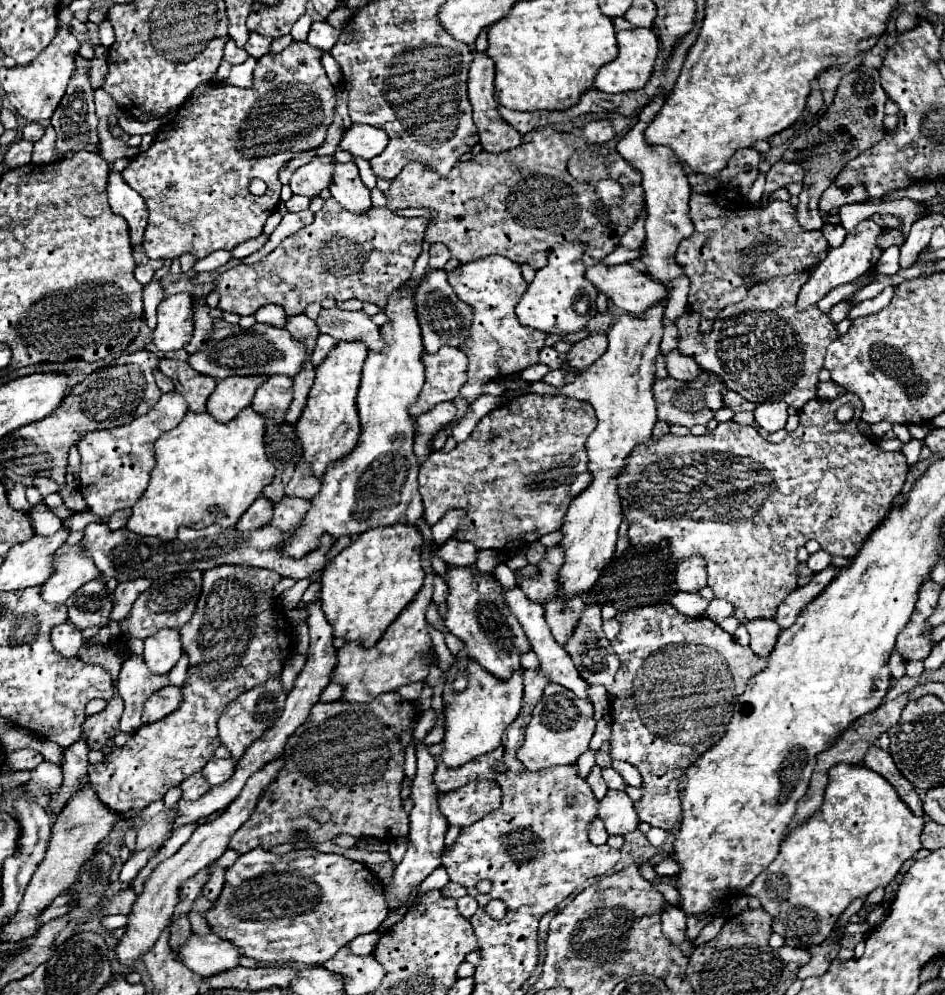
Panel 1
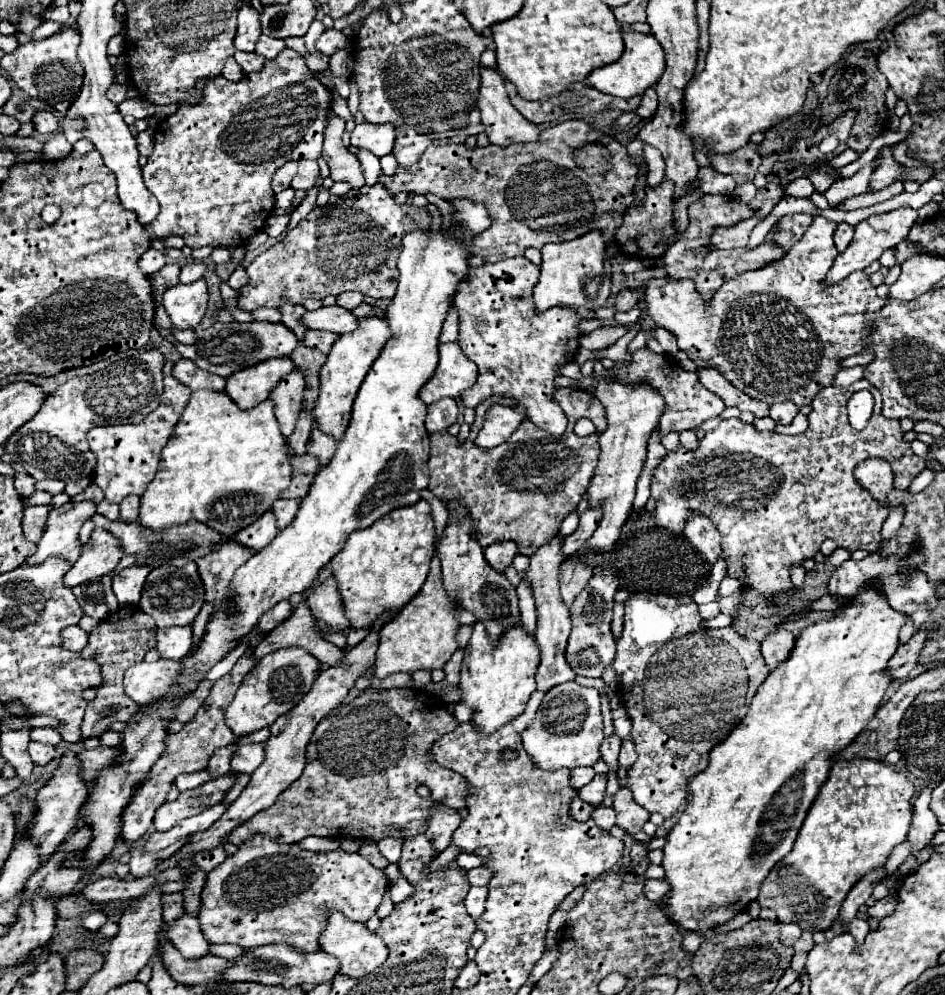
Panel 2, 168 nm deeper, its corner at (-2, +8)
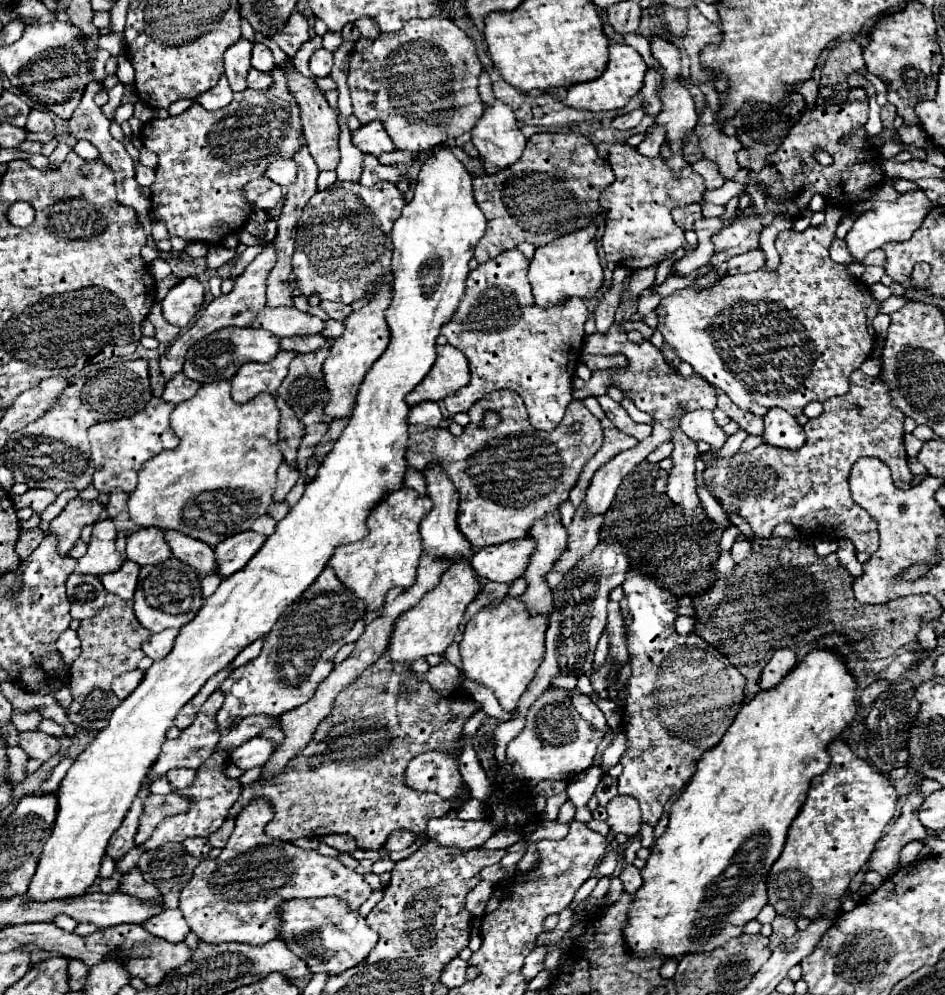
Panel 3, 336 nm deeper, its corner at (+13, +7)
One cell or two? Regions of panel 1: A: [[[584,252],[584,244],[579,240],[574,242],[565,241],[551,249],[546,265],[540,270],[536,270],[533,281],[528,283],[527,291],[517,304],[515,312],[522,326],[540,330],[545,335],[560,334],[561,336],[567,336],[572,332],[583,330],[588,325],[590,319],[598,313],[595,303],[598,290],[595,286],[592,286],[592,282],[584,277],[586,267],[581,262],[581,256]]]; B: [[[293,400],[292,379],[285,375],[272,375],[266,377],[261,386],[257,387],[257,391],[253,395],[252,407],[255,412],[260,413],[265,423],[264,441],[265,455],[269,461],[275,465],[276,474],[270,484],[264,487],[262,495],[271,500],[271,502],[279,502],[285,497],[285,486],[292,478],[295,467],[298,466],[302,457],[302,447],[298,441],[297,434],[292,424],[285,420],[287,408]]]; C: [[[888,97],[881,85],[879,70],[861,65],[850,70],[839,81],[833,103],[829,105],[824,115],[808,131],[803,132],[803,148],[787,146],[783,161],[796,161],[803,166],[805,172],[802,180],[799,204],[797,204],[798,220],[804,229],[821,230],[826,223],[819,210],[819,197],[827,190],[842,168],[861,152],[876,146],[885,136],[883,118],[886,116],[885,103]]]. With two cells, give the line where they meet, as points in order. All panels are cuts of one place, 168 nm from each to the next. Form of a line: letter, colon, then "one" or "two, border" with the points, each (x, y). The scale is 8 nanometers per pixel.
A: one
B: two, border (260, 414), (265, 413), (277, 422), (285, 420)
C: one

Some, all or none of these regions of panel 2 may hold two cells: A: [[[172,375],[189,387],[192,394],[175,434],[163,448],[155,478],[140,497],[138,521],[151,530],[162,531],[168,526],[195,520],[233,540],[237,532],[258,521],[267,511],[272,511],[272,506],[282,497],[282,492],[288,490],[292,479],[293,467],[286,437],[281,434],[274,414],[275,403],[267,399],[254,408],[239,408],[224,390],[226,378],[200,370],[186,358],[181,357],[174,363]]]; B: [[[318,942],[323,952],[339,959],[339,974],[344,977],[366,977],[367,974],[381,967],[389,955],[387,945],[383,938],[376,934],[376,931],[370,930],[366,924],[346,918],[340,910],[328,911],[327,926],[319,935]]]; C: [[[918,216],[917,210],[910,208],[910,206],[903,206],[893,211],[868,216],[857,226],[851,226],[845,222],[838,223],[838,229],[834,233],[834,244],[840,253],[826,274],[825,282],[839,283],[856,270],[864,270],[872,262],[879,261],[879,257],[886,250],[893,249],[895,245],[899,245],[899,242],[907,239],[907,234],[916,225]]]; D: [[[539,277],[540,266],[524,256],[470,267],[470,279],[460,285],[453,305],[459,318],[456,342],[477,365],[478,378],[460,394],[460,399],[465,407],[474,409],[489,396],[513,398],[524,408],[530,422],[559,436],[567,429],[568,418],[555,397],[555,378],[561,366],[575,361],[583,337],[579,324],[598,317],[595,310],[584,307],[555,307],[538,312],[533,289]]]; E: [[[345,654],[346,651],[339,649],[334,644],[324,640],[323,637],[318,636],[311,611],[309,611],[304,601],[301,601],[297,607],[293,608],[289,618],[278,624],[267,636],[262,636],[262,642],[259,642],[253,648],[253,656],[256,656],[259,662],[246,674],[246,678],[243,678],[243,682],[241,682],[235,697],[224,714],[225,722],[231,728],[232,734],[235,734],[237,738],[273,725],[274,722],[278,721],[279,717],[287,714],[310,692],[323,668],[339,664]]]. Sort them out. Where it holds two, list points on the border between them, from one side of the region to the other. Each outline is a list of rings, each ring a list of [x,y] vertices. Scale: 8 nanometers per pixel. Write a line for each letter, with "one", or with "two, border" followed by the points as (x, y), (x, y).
A: two, border (223, 389), (202, 388), (192, 391)
B: one
C: two, border (854, 226), (852, 239), (840, 253)
D: one
E: two, border (259, 659), (263, 655), (279, 648), (297, 645), (310, 651), (323, 667)

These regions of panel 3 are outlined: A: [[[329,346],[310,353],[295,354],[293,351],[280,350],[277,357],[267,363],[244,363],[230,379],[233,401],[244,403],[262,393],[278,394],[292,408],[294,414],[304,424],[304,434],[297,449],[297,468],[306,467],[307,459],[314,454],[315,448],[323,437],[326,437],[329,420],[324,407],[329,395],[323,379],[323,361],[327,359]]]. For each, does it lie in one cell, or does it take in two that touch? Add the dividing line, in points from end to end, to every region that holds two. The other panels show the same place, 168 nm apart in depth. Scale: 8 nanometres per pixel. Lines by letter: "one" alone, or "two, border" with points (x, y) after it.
A: two, border (295, 354), (289, 362), (287, 373), (276, 390), (277, 393)

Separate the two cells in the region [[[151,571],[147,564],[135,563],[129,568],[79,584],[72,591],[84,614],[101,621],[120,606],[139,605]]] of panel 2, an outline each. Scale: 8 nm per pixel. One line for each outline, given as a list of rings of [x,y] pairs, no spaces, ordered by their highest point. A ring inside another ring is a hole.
[[[135,563],[112,573],[112,587],[120,606],[139,605],[142,591],[152,571],[150,566]]]
[[[112,573],[79,584],[72,591],[84,614],[99,621],[120,607],[112,587]]]

